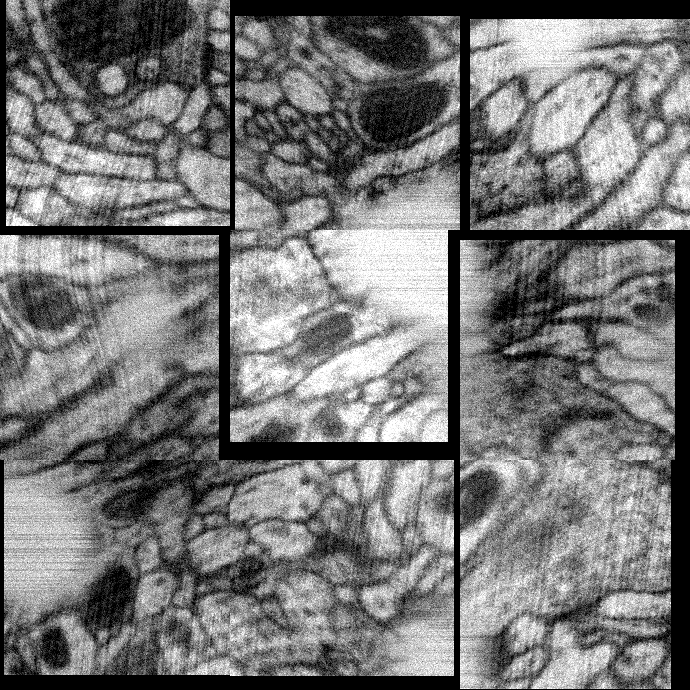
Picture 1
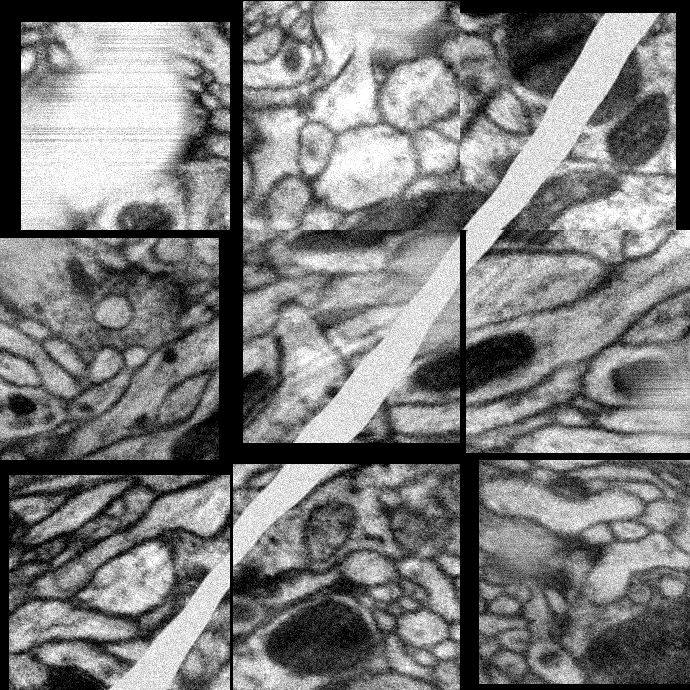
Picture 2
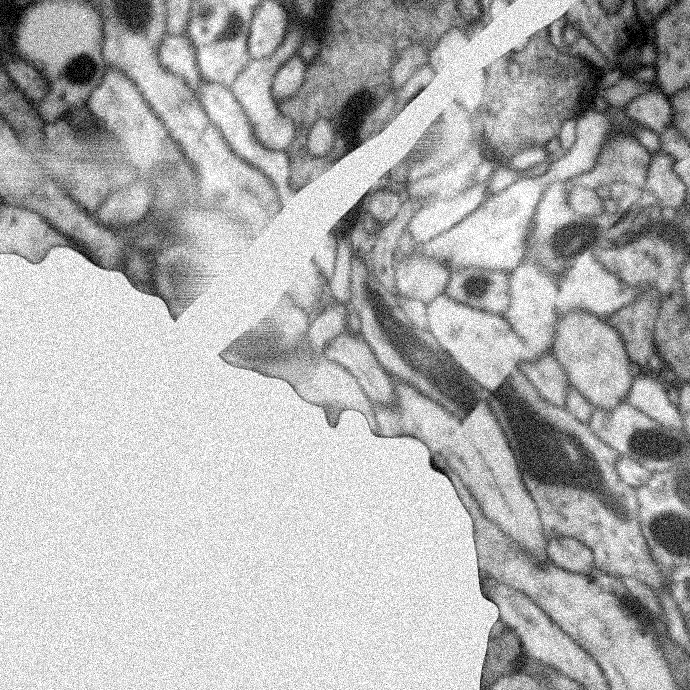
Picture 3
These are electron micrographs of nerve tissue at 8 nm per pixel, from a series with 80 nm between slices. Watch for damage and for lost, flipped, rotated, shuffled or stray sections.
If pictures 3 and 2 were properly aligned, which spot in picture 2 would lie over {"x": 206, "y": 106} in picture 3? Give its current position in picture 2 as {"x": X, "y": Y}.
{"x": 68, "y": 430}

